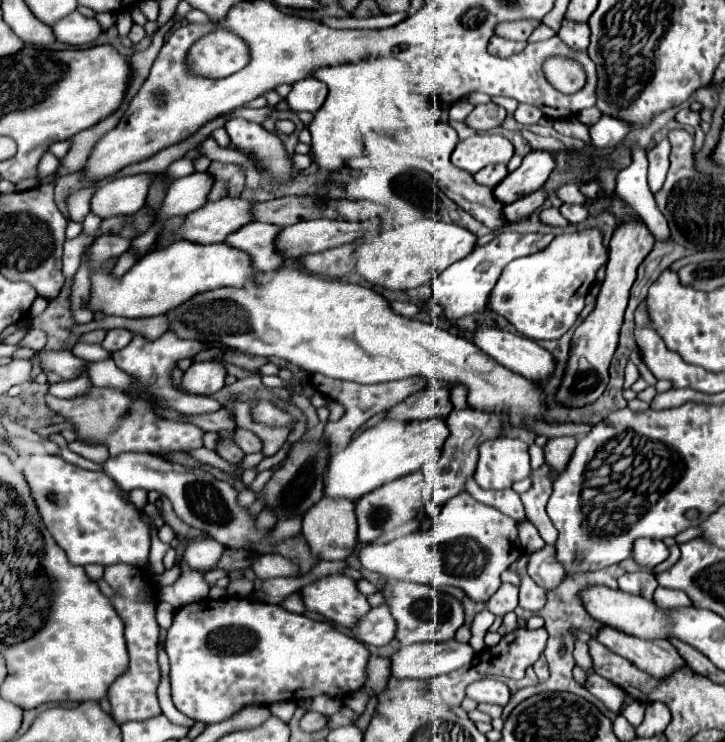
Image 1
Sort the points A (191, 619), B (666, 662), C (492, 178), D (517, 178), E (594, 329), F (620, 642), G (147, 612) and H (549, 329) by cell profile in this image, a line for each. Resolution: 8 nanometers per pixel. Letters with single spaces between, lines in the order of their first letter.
A
B F
C
D
E
G
H

